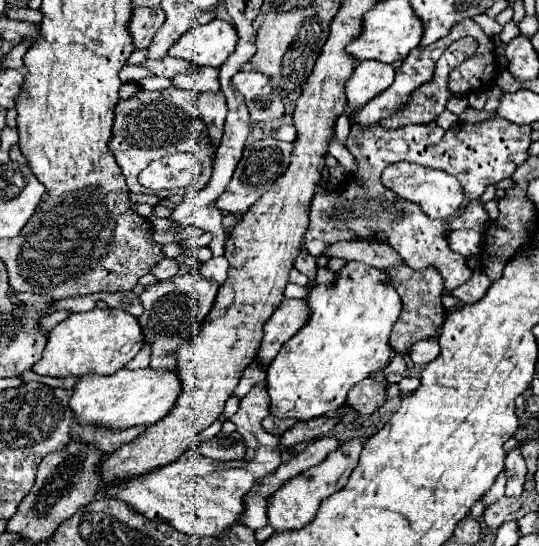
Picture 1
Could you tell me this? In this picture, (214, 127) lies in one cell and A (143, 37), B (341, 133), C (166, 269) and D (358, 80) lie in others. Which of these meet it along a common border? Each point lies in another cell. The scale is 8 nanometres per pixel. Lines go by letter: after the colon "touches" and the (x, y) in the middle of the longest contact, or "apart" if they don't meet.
A: apart
B: apart
C: apart
D: apart

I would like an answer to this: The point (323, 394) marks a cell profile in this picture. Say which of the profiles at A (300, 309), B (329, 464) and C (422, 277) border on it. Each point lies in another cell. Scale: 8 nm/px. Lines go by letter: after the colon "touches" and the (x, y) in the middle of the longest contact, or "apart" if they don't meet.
A: touches (294, 334)
B: apart
C: touches (400, 310)

